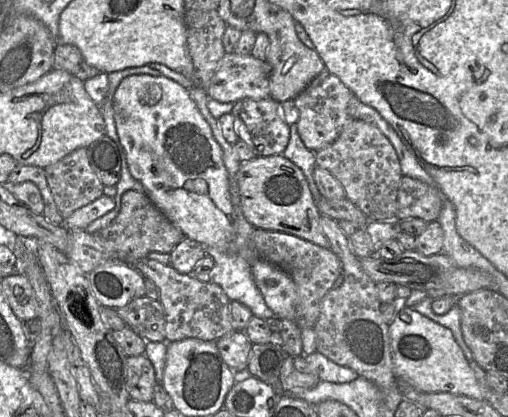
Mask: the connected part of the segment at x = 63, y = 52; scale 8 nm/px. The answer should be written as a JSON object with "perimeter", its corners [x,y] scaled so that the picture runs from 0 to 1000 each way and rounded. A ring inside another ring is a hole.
{"perimeter":[[[118,98],[112,101],[106,122],[104,165],[126,168],[163,197],[203,175],[173,156],[150,110]]]}

